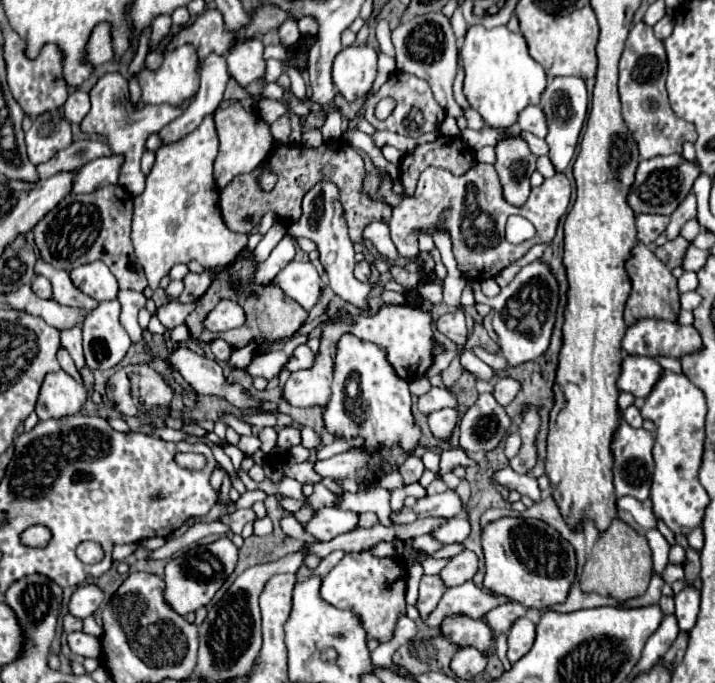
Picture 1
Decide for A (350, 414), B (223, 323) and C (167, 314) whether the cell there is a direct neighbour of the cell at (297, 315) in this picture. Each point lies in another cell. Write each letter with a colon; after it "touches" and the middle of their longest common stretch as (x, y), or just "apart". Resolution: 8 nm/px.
A: apart
B: touches (230, 329)
C: touches (191, 312)

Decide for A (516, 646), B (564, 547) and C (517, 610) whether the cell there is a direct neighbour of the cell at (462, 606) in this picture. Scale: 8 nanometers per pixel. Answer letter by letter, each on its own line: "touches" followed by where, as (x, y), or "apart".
A: apart
B: touches (494, 593)
C: touches (496, 606)

